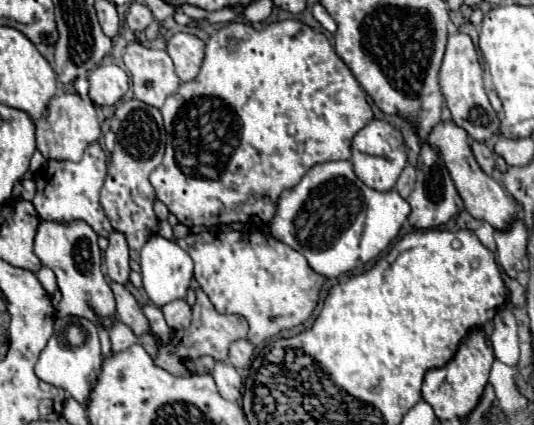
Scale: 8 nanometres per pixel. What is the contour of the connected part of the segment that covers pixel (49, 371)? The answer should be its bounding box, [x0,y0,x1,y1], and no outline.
[36,318,102,406]

